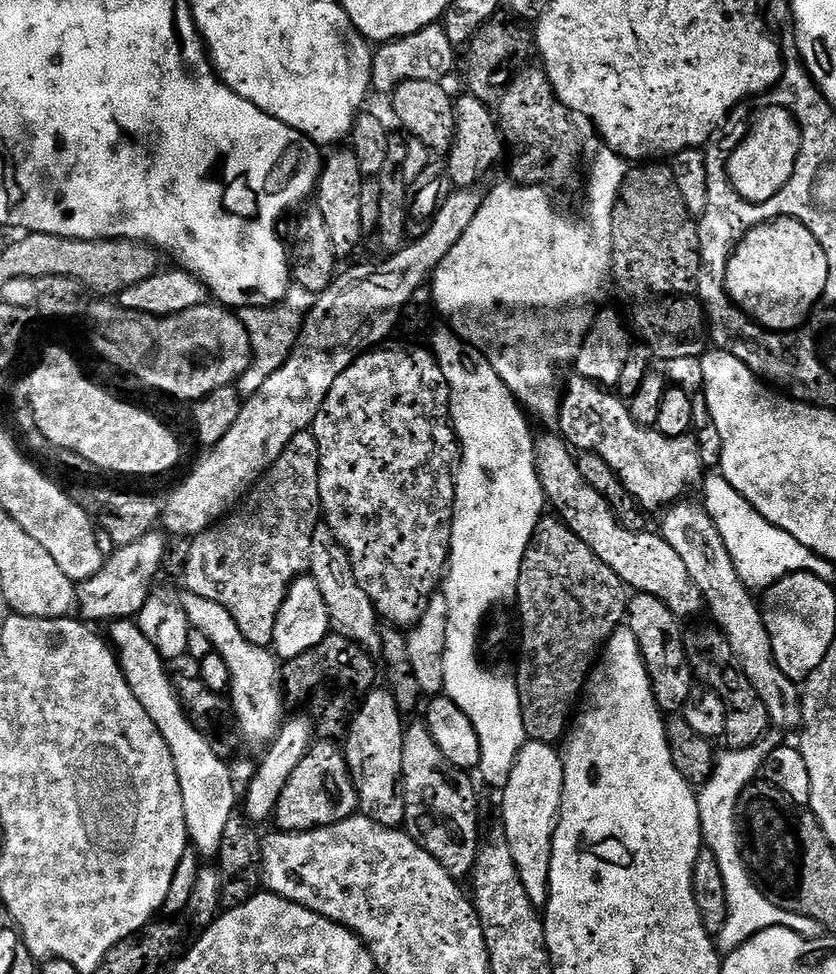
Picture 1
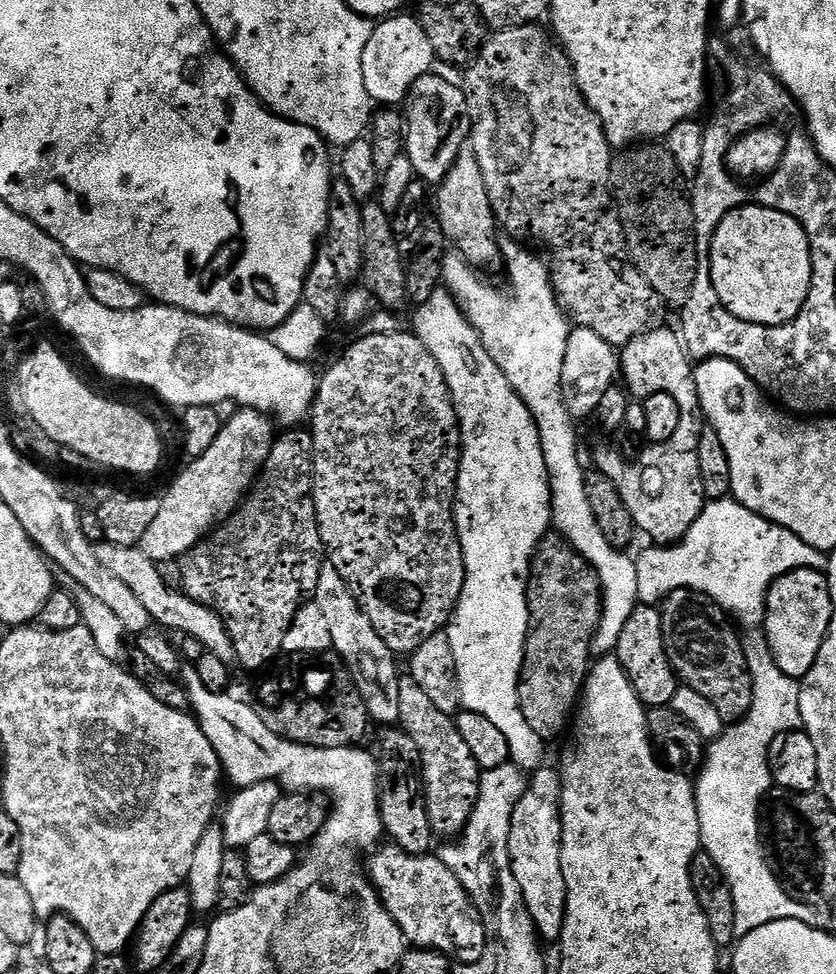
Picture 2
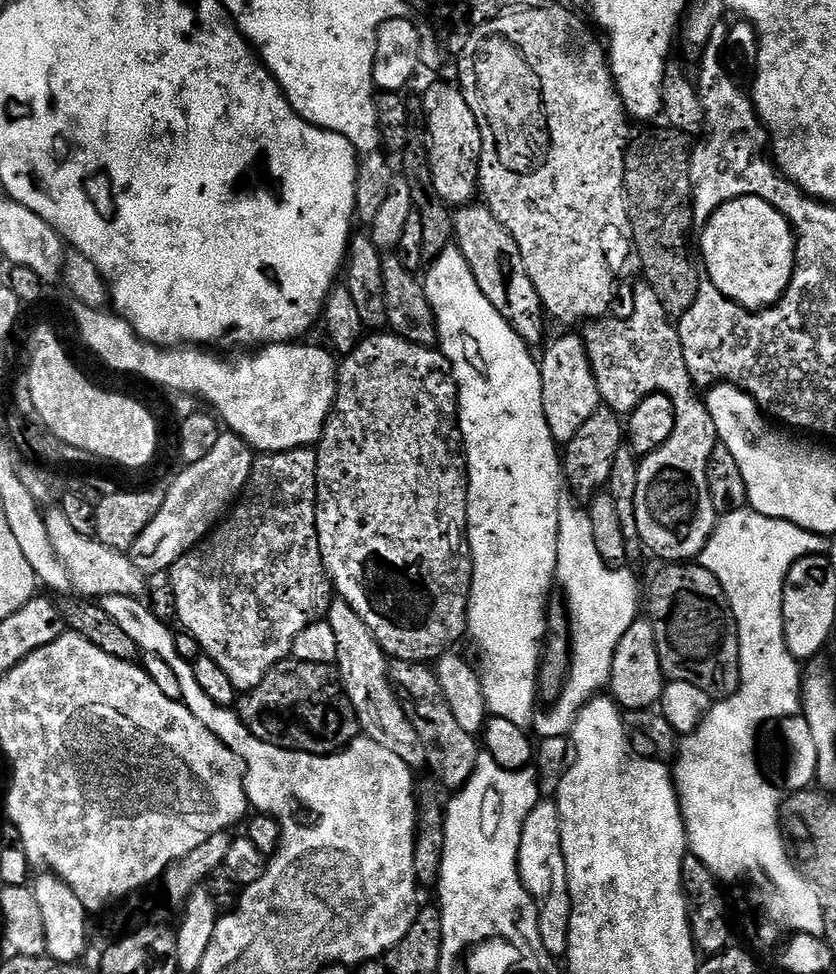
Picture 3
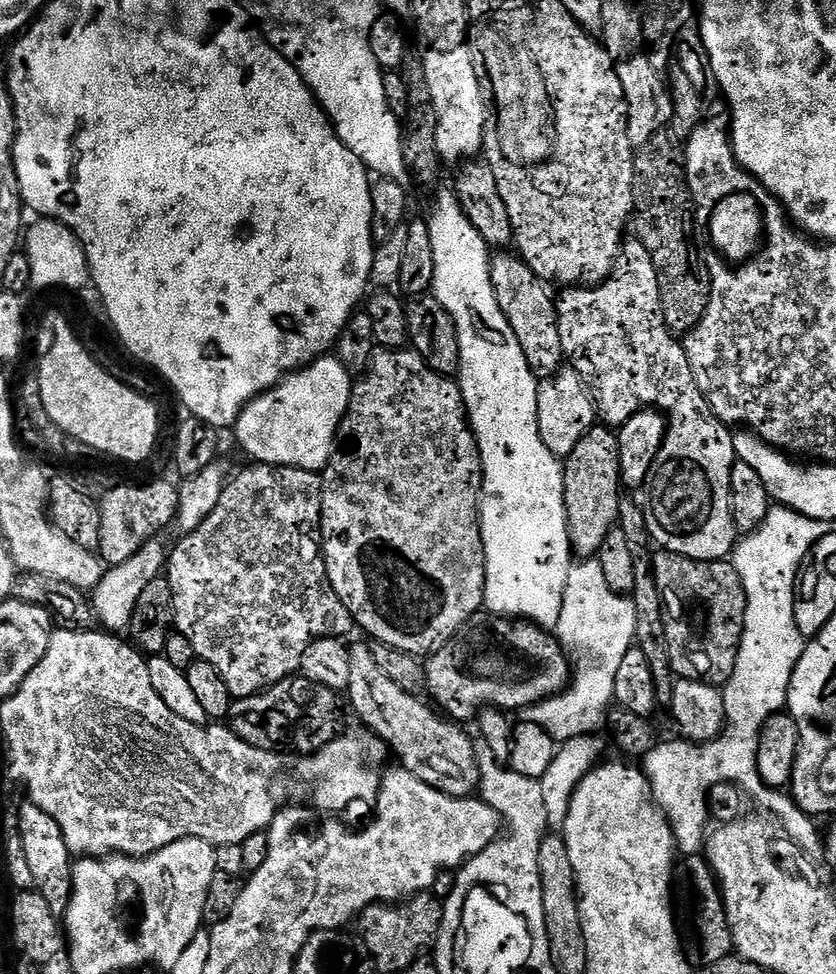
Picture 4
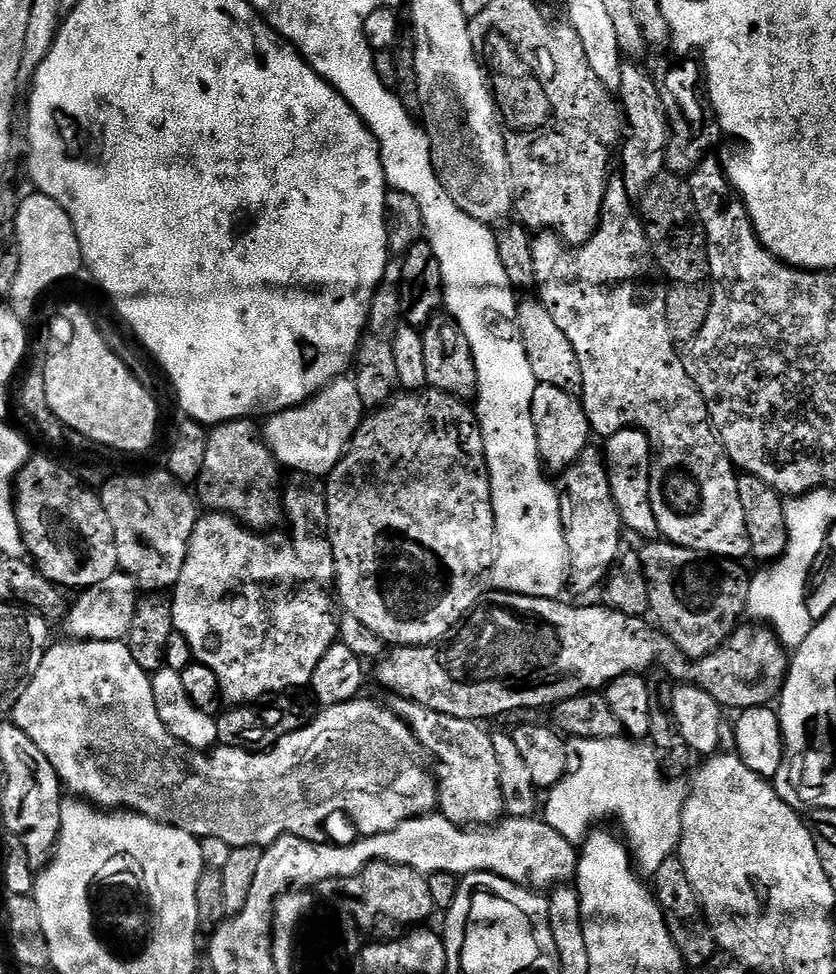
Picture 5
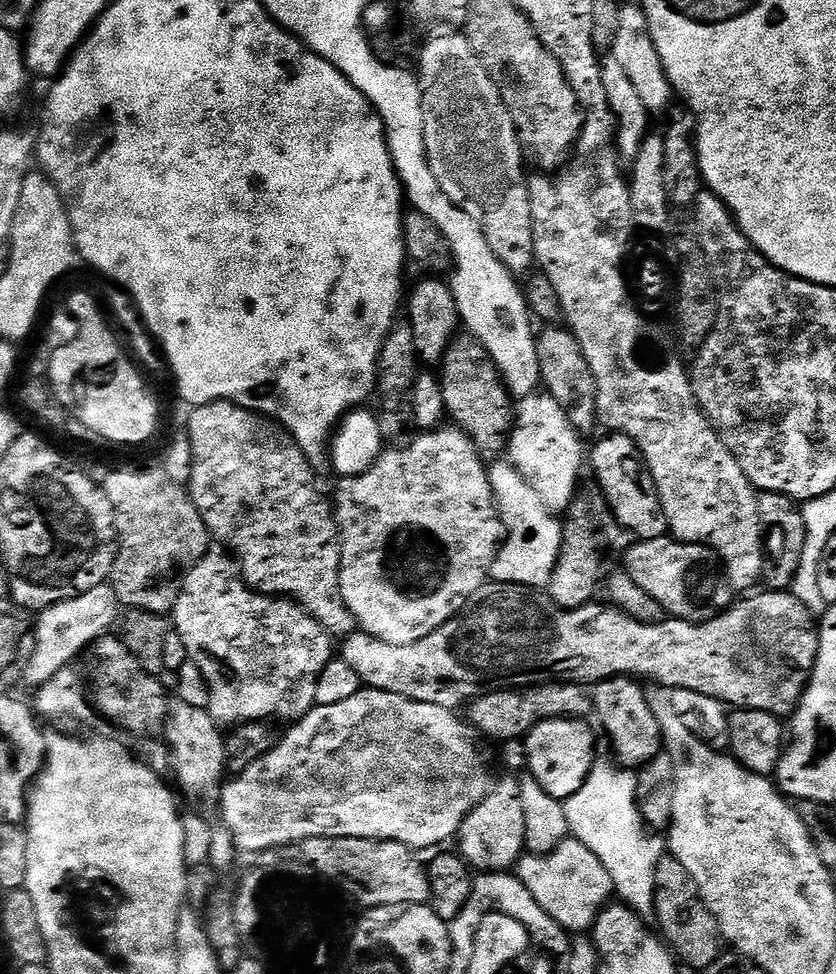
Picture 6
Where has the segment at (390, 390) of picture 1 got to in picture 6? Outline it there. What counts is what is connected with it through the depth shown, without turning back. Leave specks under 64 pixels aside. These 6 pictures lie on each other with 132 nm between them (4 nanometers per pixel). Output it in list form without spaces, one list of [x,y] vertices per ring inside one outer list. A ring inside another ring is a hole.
[[[441,426],[435,430],[421,431],[416,435],[420,436],[414,437],[409,444],[385,447],[374,466],[370,466],[370,470],[357,476],[343,477],[336,488],[336,500],[334,499],[336,526],[340,530],[340,593],[350,614],[356,619],[359,631],[382,642],[390,642],[390,646],[410,646],[426,638],[426,634],[434,634],[438,626],[442,626],[451,616],[456,615],[489,579],[492,563],[496,560],[506,536],[506,524],[498,511],[498,501],[489,480],[489,469],[472,445],[472,439],[455,426]]]

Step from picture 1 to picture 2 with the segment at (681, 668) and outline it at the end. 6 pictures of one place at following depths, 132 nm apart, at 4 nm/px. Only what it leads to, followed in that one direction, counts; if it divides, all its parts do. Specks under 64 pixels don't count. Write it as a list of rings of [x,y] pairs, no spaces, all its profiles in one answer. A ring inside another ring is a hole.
[[[650,604],[637,606],[630,618],[626,618],[626,627],[622,629],[622,638],[618,638],[618,646],[614,653],[622,670],[626,670],[626,678],[630,678],[630,686],[634,686],[645,709],[669,707],[674,694],[682,686],[666,654],[660,613],[659,607]]]

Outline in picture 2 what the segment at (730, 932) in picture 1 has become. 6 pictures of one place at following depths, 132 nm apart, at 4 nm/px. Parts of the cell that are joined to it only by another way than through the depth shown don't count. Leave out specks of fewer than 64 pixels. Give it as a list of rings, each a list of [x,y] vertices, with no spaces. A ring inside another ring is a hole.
[[[764,638],[743,641],[748,669],[752,675],[752,705],[744,719],[725,727],[707,745],[704,763],[695,777],[696,805],[700,819],[700,843],[715,867],[720,867],[728,892],[732,895],[732,928],[737,937],[779,920],[797,920],[803,924],[813,919],[813,912],[788,893],[766,862],[760,830],[762,801],[773,787],[768,752],[772,743],[785,732],[801,727],[800,685],[775,664]]]

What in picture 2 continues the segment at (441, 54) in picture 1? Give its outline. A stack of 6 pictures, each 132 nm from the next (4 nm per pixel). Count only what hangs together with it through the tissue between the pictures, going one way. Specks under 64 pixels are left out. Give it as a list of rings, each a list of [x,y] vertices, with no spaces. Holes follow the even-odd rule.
[[[393,14],[381,19],[362,50],[362,78],[366,82],[366,94],[376,106],[400,106],[407,101],[408,92],[418,82],[418,78],[433,71],[432,64],[437,63],[434,46],[426,38],[419,19],[415,15]]]

